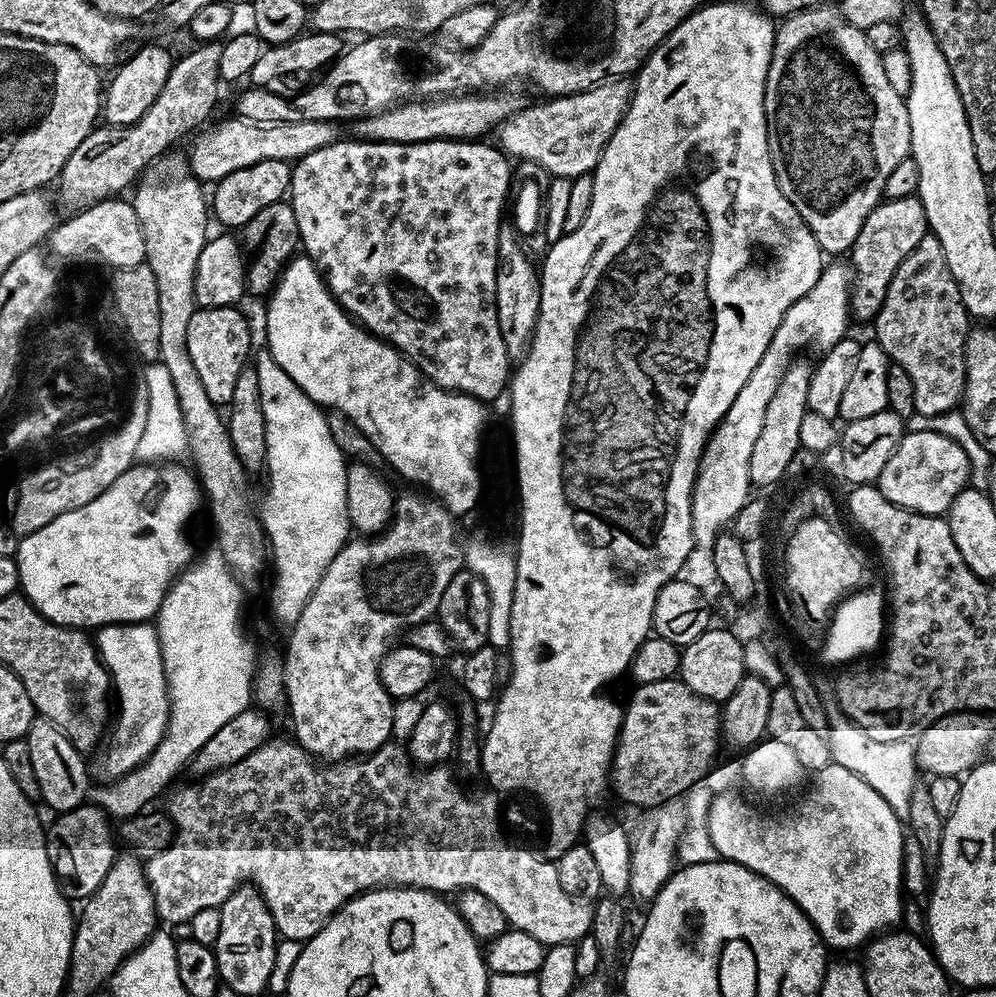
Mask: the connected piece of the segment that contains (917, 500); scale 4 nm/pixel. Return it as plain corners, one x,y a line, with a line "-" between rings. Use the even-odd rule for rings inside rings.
908,430
898,442
898,450
890,454
890,462
882,466
878,487
894,506
927,516
944,516
960,491
969,487
970,478
971,464
958,442
940,433

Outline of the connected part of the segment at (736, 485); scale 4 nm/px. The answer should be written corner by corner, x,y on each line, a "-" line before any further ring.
840,262
825,263
818,282
814,282
812,289
784,312
778,330
774,330
774,338
770,338
770,346
766,346
766,354
762,354
762,362
754,366
754,374
746,378
746,386
738,390
738,398
734,398
730,410
708,437
692,487
692,542
697,549
711,549
713,542
731,525
732,519
750,499
748,491
753,487
750,482
750,454
758,434
762,434
766,406
770,406
770,398
774,398
774,390
778,390
782,374
793,363
792,348
813,344
827,350
847,337
844,335
850,321
852,274
847,263
836,263

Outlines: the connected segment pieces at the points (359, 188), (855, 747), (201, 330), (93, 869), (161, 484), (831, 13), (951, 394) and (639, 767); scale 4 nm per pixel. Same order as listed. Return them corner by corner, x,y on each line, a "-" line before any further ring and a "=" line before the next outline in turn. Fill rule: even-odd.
360,138
351,139
337,139
335,144
322,146
306,154
301,160
295,161
292,168
290,203
294,210
294,218
298,222
298,234
303,251
315,264
324,278
324,285
332,291
332,297
344,307
345,312
361,328
368,329
385,344
391,344
440,388
445,388
447,392
473,396
475,400
481,402
496,400
503,392
505,395
510,384
510,361
506,346
502,342
502,330
498,330
496,255
502,227
500,219
506,216
504,203
506,205
509,203
510,189
514,184
512,168
508,165
509,157
495,143
482,144
486,142
477,142
475,139
427,140
417,144
382,144
365,142
=
832,706
827,709
830,727
826,733
828,739
828,752
831,763
838,766
846,766
846,770
854,770
866,786
874,786
882,798
886,798
886,803
890,805
890,810
901,818
906,818
910,814
910,794
912,789
917,787
918,769
914,748
907,739
895,740
894,742
877,742
866,734
857,724
852,723
847,716
843,715
839,707
=
236,306
230,308
197,308
196,313
190,318
190,330
186,330
186,350
190,354
190,362
194,364
194,370
198,372
198,378
202,380
206,394
210,394
210,398
217,406
227,406
232,401
234,386
238,386
238,374
249,363
254,352
252,328
248,325
247,318
239,312
240,310
=
91,802
82,803
69,812
61,812
55,819
52,825
47,825
44,842
52,869
69,901
83,902
98,890
98,886
102,886
102,878
110,874
110,866
117,858
113,821
104,809
=
140,462
135,466
126,469
117,480
94,502
82,506
78,510
70,510
66,514
58,514
54,522
46,522
38,530
34,530
19,541
16,555
16,569
20,575
19,587
23,595
28,597
29,602
34,605
41,614
50,622
60,624
64,628
79,628
81,630
99,630
106,624
142,624
151,621
159,613
160,609
165,607
164,599
171,588
176,577
192,563
194,553
192,553
192,544
188,541
188,536
184,533
184,527
191,522
199,510
202,508
202,485
191,471
180,465
180,462
=
839,7
807,8
794,13
793,16
783,17
776,29
772,57
764,83
764,113
768,123
768,148
772,155
776,181
782,194
786,194
786,198
792,203
794,210
798,210
798,214
814,234
821,253
832,258
839,257
836,256
839,252
847,253
858,238
858,230
862,230
862,222
866,222
870,210
874,210
877,204
881,203
886,178
890,178
890,174
894,174
894,166
898,166
898,162
909,159
912,150
908,106
905,97
900,96
898,90
894,90
894,86
890,86
890,82
886,79
886,70
882,70
882,53
874,50
874,46
870,46
870,38
865,29
855,28
850,26
850,22
846,22
=
924,236
902,266
898,266
874,327
875,343
886,350
891,363
902,366
902,370
910,374
910,382
914,382
914,406
919,415
946,414
963,401
964,347
970,331
970,317
936,236
=
679,678
642,684
635,690
620,718
620,733
612,752
610,788
616,791
618,799
636,808
655,810
690,791
711,770
716,751
722,748
722,712
717,701
694,694

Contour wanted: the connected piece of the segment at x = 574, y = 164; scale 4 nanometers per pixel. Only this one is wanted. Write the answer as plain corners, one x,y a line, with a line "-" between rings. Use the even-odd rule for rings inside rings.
613,78
596,84
585,92
569,96
553,96
545,104
532,104
513,112
498,129
498,144
509,157
529,160
556,178
587,176
595,169
619,126
628,101
632,99
633,85
624,78
-
628,83
628,84
627,84
-
524,108
524,109
523,109

